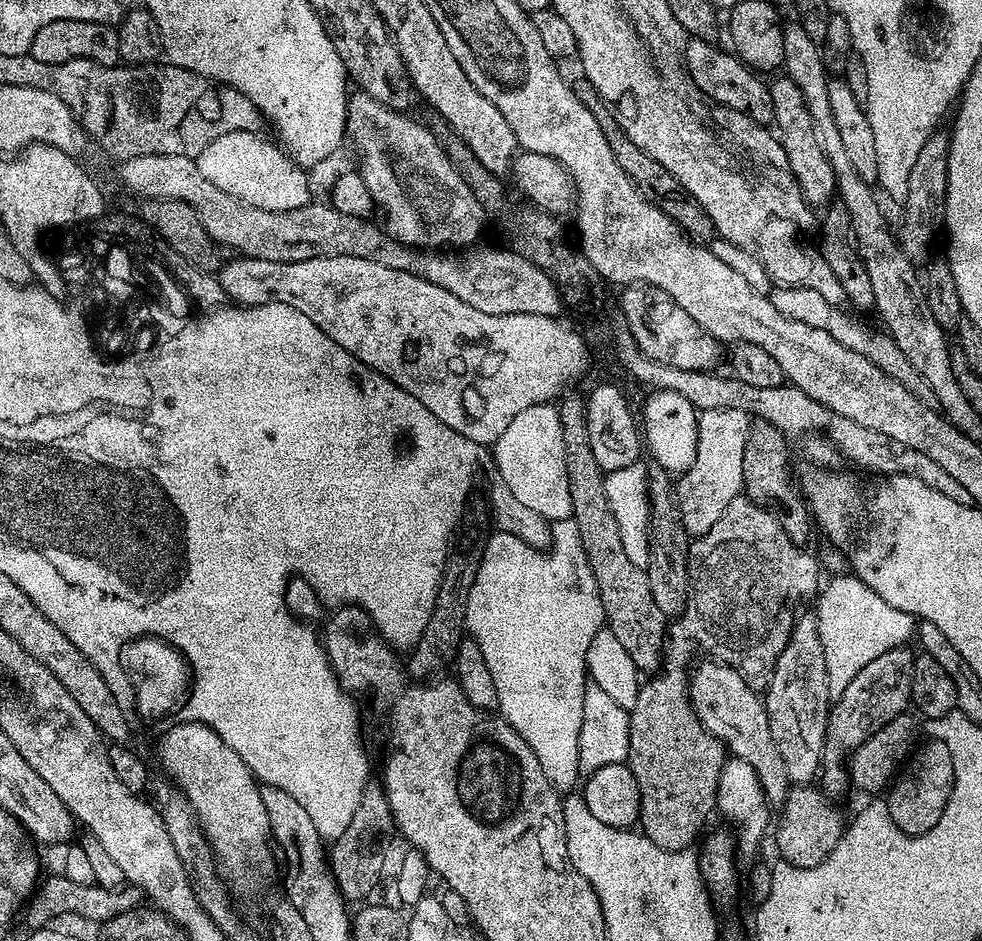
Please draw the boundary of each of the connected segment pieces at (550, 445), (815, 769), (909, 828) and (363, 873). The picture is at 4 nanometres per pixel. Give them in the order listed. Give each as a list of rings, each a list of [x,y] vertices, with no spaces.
[[[551,403],[535,404],[522,410],[497,438],[494,459],[500,480],[510,486],[510,493],[523,505],[549,522],[569,519],[572,508],[568,490],[562,483],[559,414]]]
[[[815,615],[795,617],[788,644],[776,659],[766,687],[768,693],[763,693],[762,699],[768,712],[770,734],[778,746],[778,754],[782,754],[782,766],[786,766],[786,774],[793,785],[811,785],[822,768],[830,711],[826,654]]]
[[[944,739],[928,740],[923,744],[924,741],[908,757],[902,771],[893,779],[886,792],[886,814],[894,826],[898,826],[908,836],[921,836],[934,828],[934,822],[938,822],[942,810],[946,810],[946,802],[956,781],[951,743]]]
[[[376,782],[369,783],[360,796],[354,818],[350,818],[350,826],[346,834],[336,839],[330,848],[332,873],[345,901],[364,902],[371,897],[368,895],[375,890],[376,883],[380,880],[380,871],[384,868],[384,855],[388,852],[388,843],[391,842],[395,832],[396,823],[383,787]]]

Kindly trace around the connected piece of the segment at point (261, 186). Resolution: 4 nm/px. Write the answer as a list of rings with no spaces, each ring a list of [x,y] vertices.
[[[231,132],[222,134],[222,138],[214,138],[214,142],[210,142],[210,146],[206,146],[206,150],[202,150],[195,157],[198,170],[202,170],[202,178],[206,178],[206,182],[214,182],[218,190],[226,190],[226,194],[238,198],[241,204],[249,204],[262,210],[281,212],[301,208],[303,204],[309,203],[308,176],[304,173],[307,171],[301,165],[295,164],[281,147],[275,143],[270,144],[262,137],[263,135],[255,132]]]

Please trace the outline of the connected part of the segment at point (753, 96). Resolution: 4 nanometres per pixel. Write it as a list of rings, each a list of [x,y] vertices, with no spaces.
[[[693,38],[685,43],[682,63],[693,86],[700,91],[701,96],[711,100],[713,104],[721,104],[730,110],[738,110],[749,116],[755,124],[771,125],[774,117],[772,99],[768,93],[769,85],[763,84],[760,81],[763,79],[749,68],[739,56],[731,51],[728,51],[729,53],[723,52],[718,47],[715,43]]]

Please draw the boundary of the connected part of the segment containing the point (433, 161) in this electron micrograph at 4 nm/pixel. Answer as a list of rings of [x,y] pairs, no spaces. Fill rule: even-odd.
[[[363,94],[347,97],[346,140],[360,159],[358,173],[370,190],[372,203],[384,211],[382,227],[388,235],[400,244],[425,250],[464,250],[481,239],[486,213],[484,207],[474,198],[470,186],[462,174],[452,164],[452,159],[444,153],[443,146],[437,142],[436,135],[423,123],[411,120],[411,115],[395,112],[382,106],[374,98]]]

